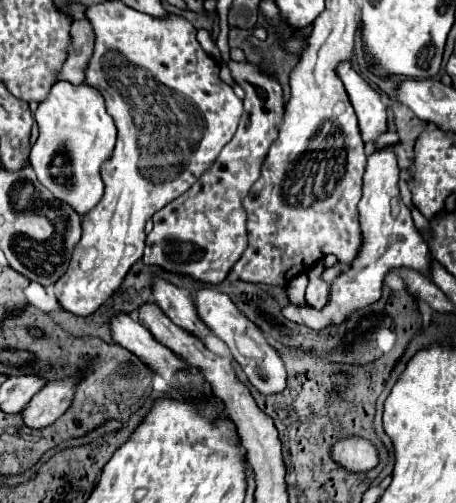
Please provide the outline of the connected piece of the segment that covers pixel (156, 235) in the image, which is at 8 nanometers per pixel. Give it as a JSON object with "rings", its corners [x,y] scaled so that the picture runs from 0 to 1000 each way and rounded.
{"rings":[[[502,121],[502,137],[511,157],[537,181],[537,225],[524,241],[515,276],[489,292],[480,316],[463,328],[463,340],[454,340],[454,348],[445,348],[410,388],[397,388],[384,404],[371,404],[357,419],[336,427],[336,455],[322,467],[314,503],[318,527],[353,531],[366,543],[414,547],[458,571],[480,567],[502,547],[511,523],[524,519],[542,491],[537,416],[529,400],[568,356],[572,324],[594,284],[607,276],[607,252],[625,225],[621,177],[603,149],[546,121]]]}

